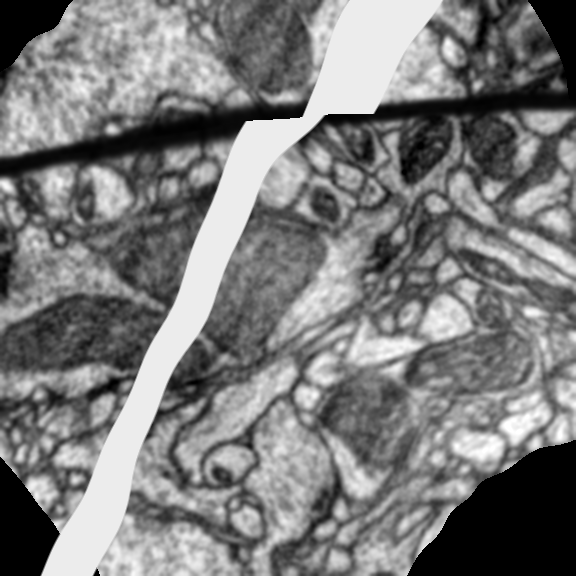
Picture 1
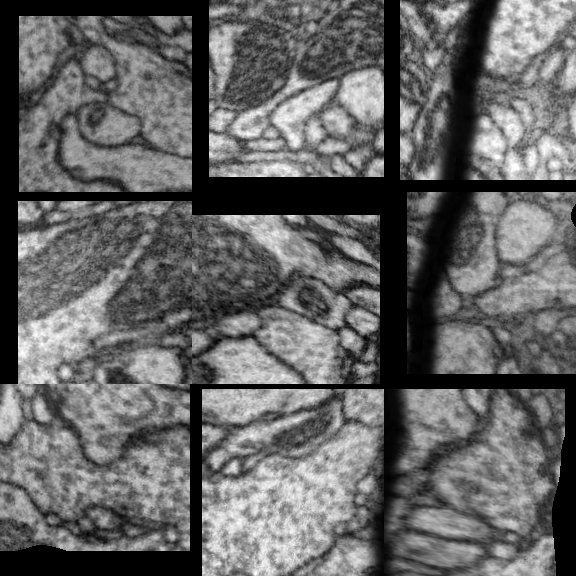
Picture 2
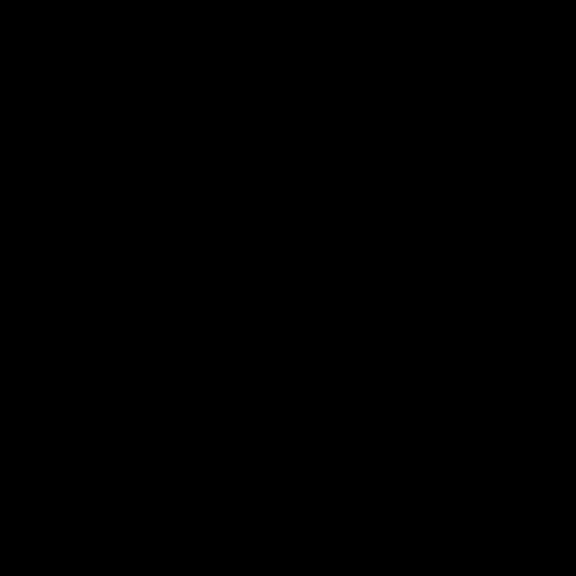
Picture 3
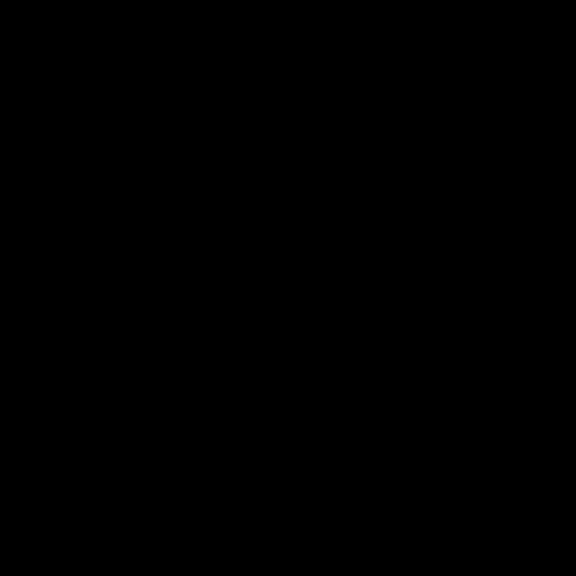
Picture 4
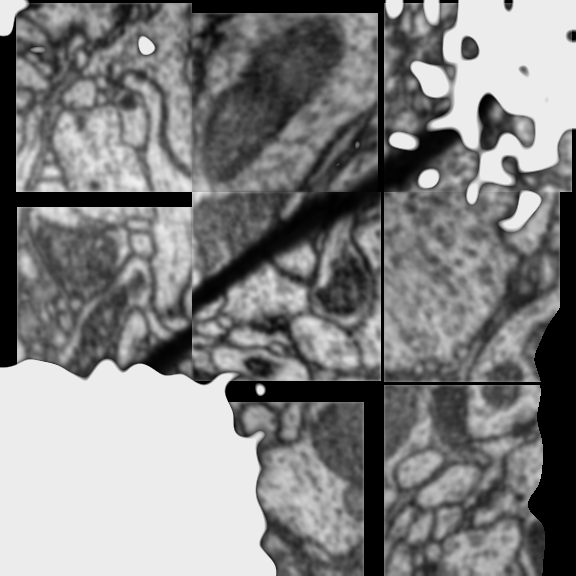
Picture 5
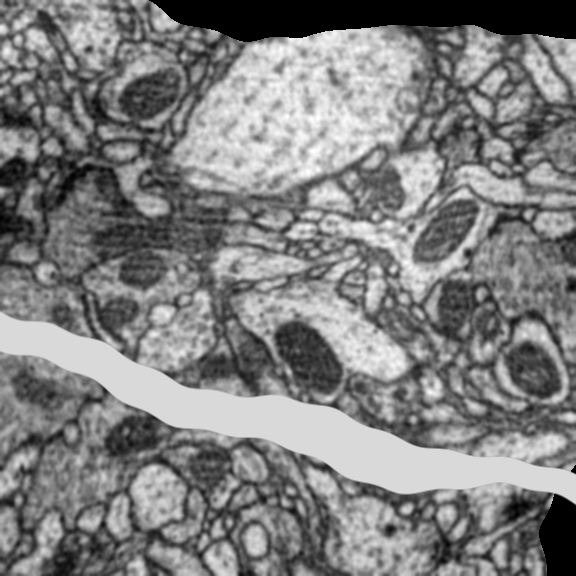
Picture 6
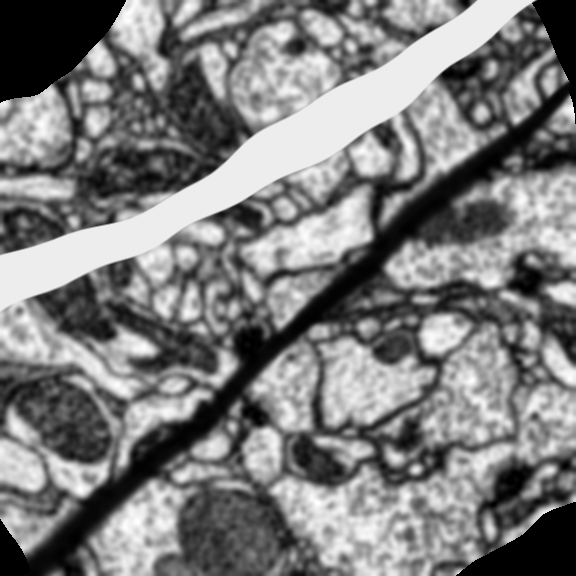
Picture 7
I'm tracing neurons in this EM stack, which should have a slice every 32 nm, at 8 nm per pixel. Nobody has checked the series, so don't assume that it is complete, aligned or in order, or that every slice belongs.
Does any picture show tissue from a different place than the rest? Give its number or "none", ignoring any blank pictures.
6

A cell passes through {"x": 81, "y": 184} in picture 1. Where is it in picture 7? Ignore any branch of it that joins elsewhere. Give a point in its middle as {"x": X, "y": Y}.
{"x": 437, "y": 335}

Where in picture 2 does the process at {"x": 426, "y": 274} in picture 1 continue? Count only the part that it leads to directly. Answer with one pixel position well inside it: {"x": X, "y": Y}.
{"x": 358, "y": 158}

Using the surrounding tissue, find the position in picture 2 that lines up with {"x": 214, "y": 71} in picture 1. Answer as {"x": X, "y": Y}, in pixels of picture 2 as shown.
{"x": 360, "y": 449}

